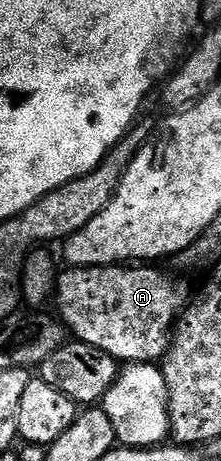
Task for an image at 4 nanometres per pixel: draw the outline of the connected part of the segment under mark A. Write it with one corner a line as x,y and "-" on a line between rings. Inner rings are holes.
112,266
110,268
73,268
60,271
55,281
57,315
63,321
68,333
78,343
88,344
97,350
105,350
112,358
128,364
150,364
162,361
171,346
175,321
181,310
189,303
189,295
178,288
159,266

